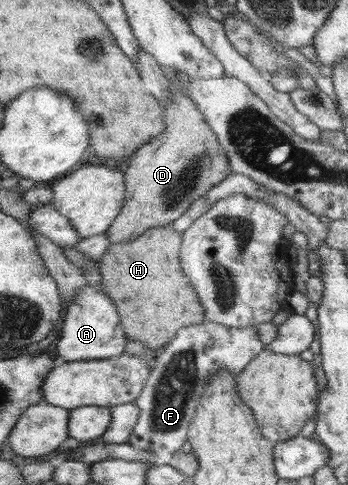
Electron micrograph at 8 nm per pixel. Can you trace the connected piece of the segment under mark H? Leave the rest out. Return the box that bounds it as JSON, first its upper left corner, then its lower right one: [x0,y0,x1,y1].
[98,224,206,353]

